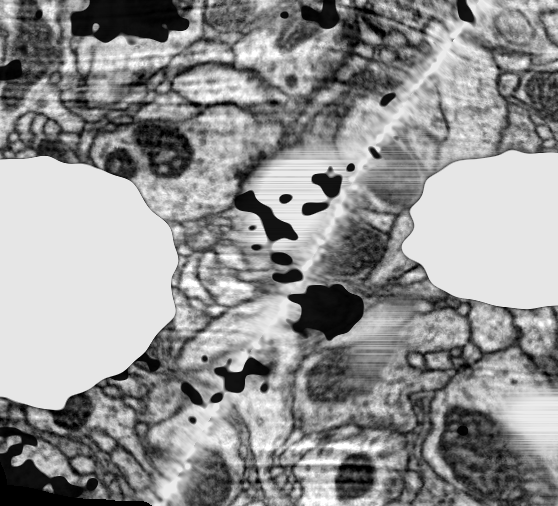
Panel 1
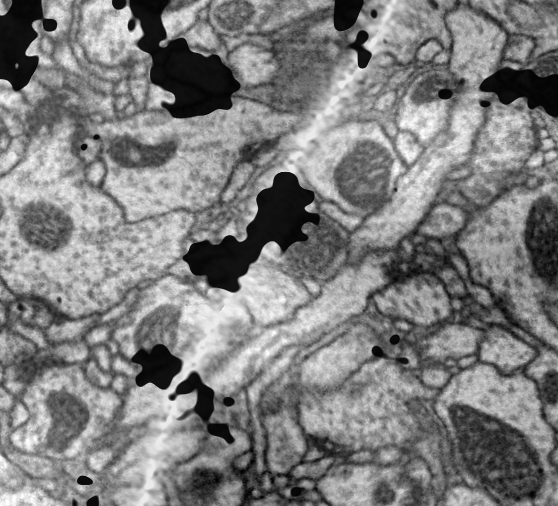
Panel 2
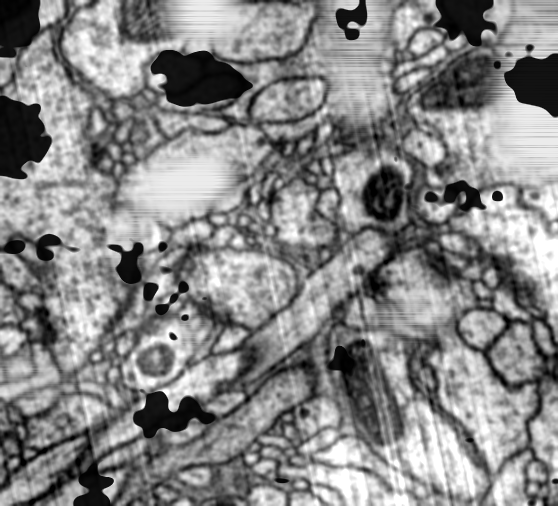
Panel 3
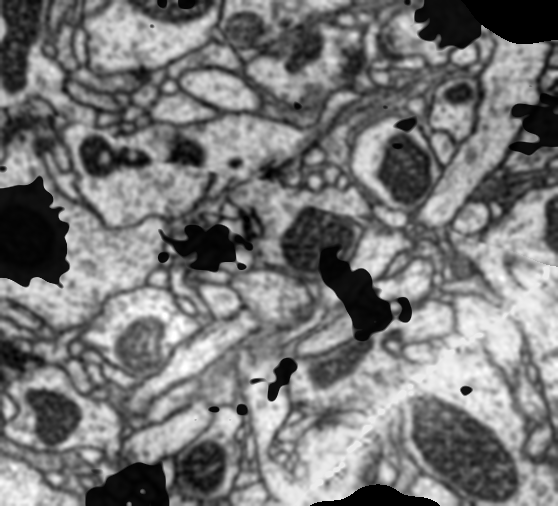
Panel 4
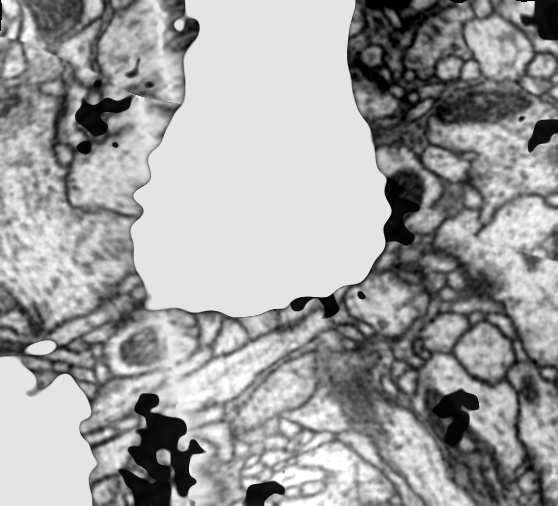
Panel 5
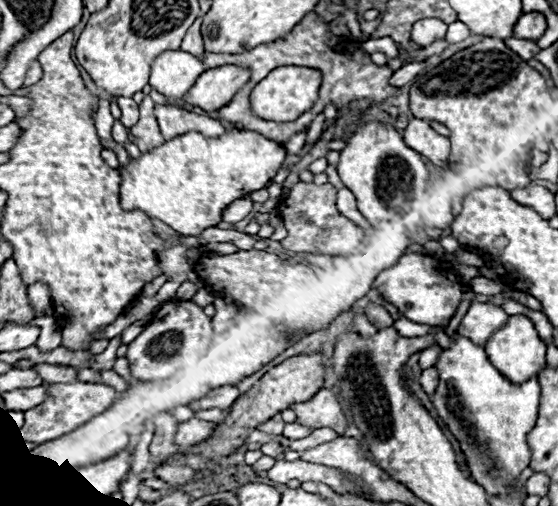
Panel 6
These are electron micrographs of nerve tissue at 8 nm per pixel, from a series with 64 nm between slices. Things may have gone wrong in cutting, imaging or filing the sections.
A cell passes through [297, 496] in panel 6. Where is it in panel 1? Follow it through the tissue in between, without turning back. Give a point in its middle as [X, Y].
[342, 482]

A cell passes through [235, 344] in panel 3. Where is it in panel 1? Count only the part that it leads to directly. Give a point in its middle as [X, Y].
[230, 292]

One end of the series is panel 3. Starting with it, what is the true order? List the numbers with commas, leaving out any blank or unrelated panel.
3, 6, 5, 2, 4, 1

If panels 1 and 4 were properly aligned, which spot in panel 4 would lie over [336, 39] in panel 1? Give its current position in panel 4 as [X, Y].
[347, 63]

